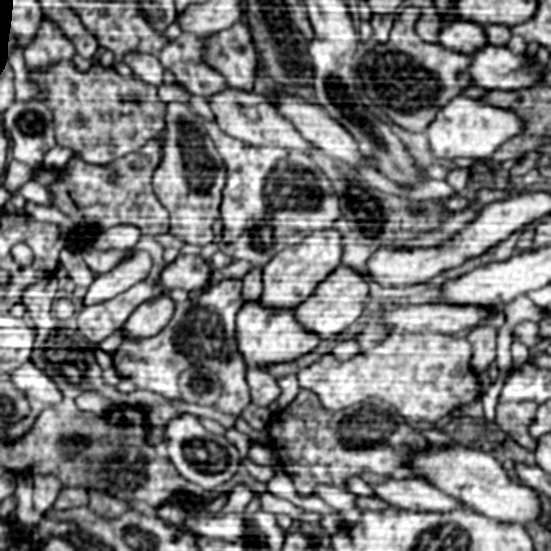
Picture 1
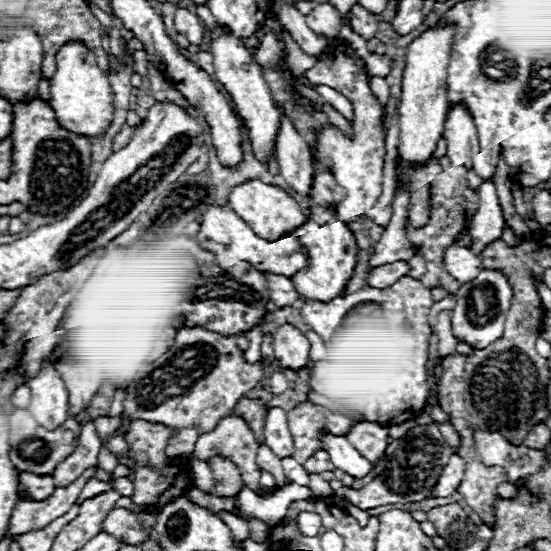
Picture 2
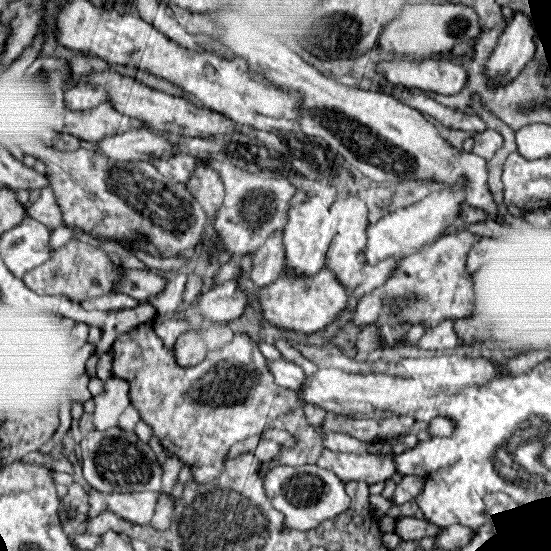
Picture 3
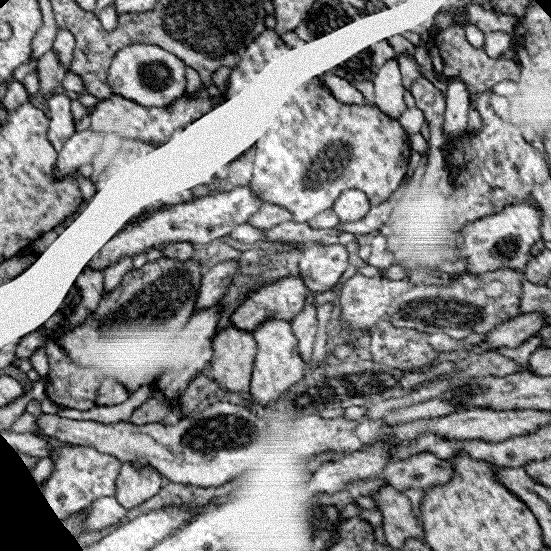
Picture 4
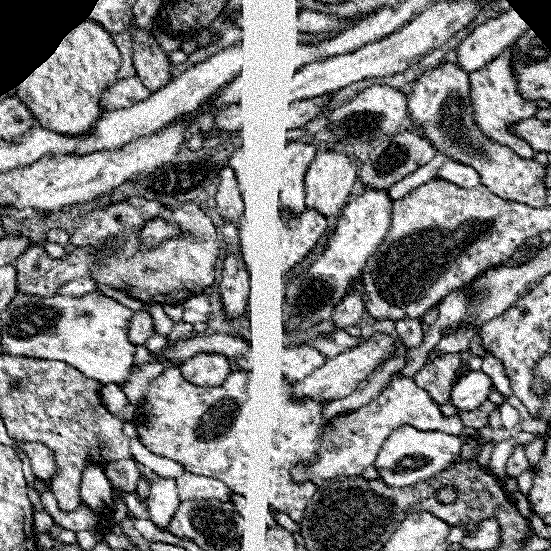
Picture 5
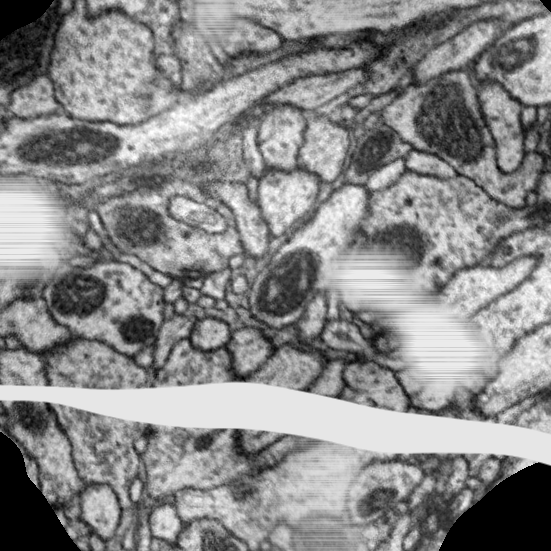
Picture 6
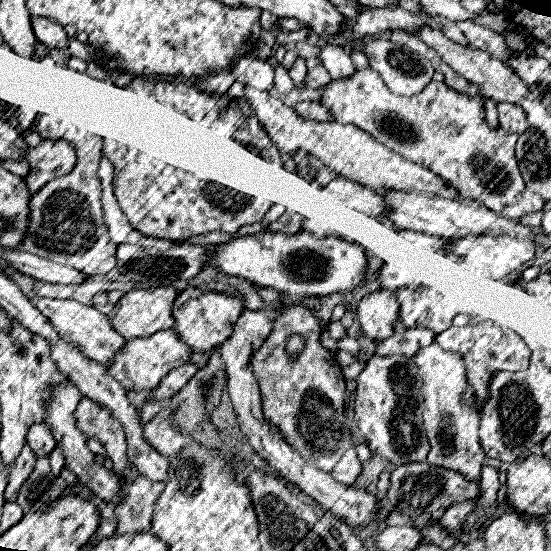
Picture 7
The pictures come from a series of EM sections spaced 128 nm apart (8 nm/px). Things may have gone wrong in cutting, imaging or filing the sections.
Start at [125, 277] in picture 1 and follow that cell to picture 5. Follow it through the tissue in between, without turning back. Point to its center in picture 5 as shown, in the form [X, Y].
[164, 503]

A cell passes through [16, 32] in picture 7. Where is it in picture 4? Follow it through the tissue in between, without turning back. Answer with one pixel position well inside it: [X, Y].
[222, 442]

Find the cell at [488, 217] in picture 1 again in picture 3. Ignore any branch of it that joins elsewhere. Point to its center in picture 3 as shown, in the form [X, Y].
[516, 45]

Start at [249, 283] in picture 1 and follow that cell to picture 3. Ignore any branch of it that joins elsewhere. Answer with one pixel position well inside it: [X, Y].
[268, 263]

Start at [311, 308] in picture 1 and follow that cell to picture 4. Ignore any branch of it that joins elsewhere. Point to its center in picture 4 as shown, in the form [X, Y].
[234, 350]

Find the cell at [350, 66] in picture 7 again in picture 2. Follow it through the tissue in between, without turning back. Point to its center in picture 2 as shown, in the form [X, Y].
[463, 150]

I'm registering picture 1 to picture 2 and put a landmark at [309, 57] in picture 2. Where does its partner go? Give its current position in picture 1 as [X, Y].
[488, 356]

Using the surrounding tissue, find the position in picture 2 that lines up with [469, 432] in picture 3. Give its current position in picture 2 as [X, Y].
[474, 126]

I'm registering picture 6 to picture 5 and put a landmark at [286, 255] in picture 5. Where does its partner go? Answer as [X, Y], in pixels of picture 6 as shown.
[277, 232]

